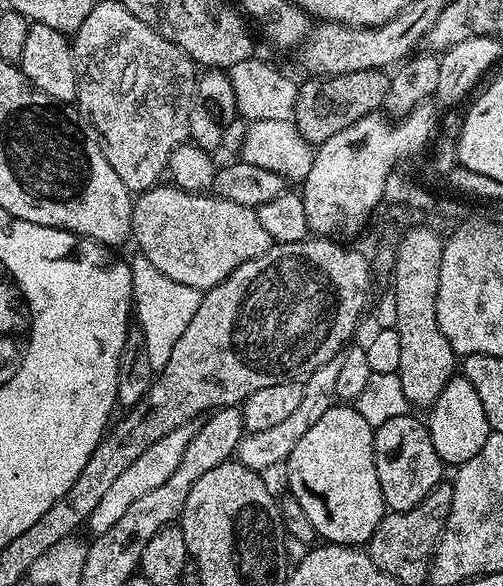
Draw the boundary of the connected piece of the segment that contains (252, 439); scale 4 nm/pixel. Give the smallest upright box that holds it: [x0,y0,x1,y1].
[234,355,342,474]

